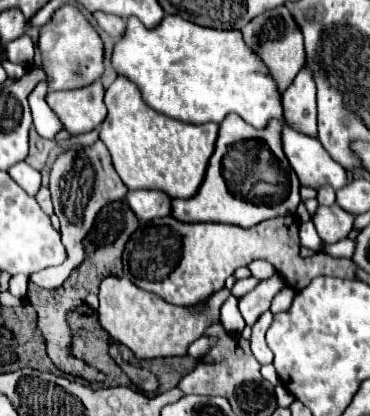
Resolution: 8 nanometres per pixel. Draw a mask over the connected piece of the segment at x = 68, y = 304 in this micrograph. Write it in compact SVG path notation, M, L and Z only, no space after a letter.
M115 201L115 203L109 203L101 209L101 213L97 215L91 231L87 233L87 239L83 241L83 249L85 249L85 261L73 269L73 273L69 275L69 279L59 287L59 289L53 289L53 291L45 291L45 289L39 289L39 287L33 287L33 283L29 285L29 291L27 291L27 299L29 303L35 307L37 311L37 327L41 329L45 341L47 341L47 353L51 357L51 361L65 373L73 375L73 377L91 377L95 381L101 381L105 375L99 373L97 369L93 369L91 365L83 363L81 359L73 357L71 353L71 343L73 343L73 333L69 329L69 323L67 323L67 313L75 311L79 305L85 303L85 297L89 293L97 293L99 289L99 283L109 277L109 275L115 275L115 277L123 277L123 265L121 265L121 253L123 253L123 247L127 243L127 239L131 237L131 233L139 227L139 221L135 217L135 213L127 207L125 201Z

